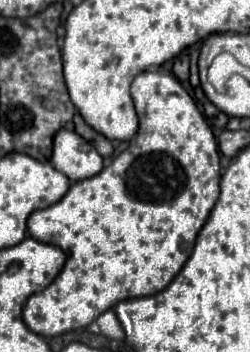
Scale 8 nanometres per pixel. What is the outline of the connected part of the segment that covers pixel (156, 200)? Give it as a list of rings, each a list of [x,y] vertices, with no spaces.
[[[142,72],[134,78],[132,82],[132,100],[134,100],[134,106],[136,106],[136,114],[138,114],[138,120],[140,120],[140,128],[138,128],[138,134],[134,138],[134,142],[128,146],[128,150],[124,150],[110,166],[106,166],[102,172],[98,172],[96,176],[92,178],[86,178],[86,180],[80,180],[80,182],[74,182],[70,186],[70,190],[66,192],[66,196],[44,208],[44,210],[34,210],[34,214],[30,214],[28,218],[28,234],[38,240],[38,242],[46,242],[46,244],[52,244],[52,246],[58,246],[64,254],[66,254],[66,264],[64,268],[60,270],[58,278],[46,286],[44,290],[32,294],[22,310],[22,320],[26,322],[26,326],[40,334],[40,336],[58,336],[58,334],[64,334],[64,332],[70,332],[70,330],[76,330],[80,326],[88,326],[90,322],[94,322],[94,318],[98,318],[98,314],[106,312],[108,308],[112,308],[114,304],[118,304],[120,300],[126,300],[126,298],[136,298],[136,296],[152,296],[152,294],[158,294],[160,290],[164,290],[172,280],[174,276],[182,270],[182,266],[186,264],[186,260],[190,258],[192,250],[194,250],[194,242],[196,242],[196,236],[200,232],[200,228],[204,226],[210,210],[214,208],[216,200],[218,200],[220,194],[220,178],[221,178],[221,164],[218,146],[216,146],[216,137],[214,136],[208,121],[204,115],[200,112],[194,100],[190,98],[190,94],[184,90],[184,86],[178,82],[176,76],[172,74],[162,74],[162,72]]]

